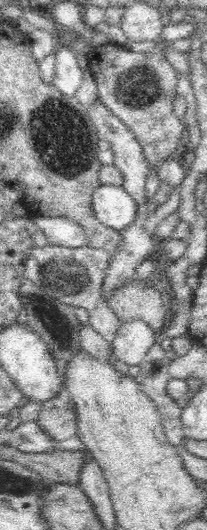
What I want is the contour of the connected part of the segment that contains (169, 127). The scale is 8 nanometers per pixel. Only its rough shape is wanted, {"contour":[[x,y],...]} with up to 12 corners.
{"contour":[[109,43],[87,67],[149,169],[176,157],[177,71]]}

